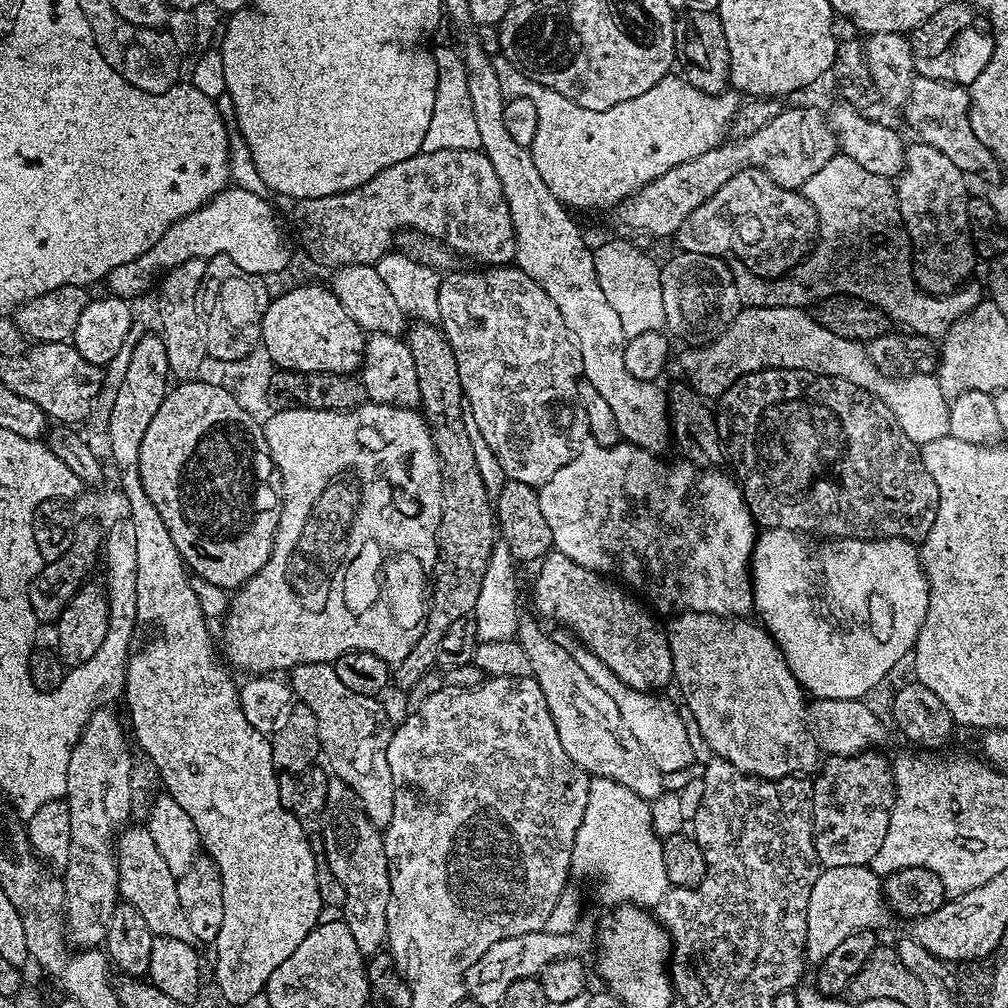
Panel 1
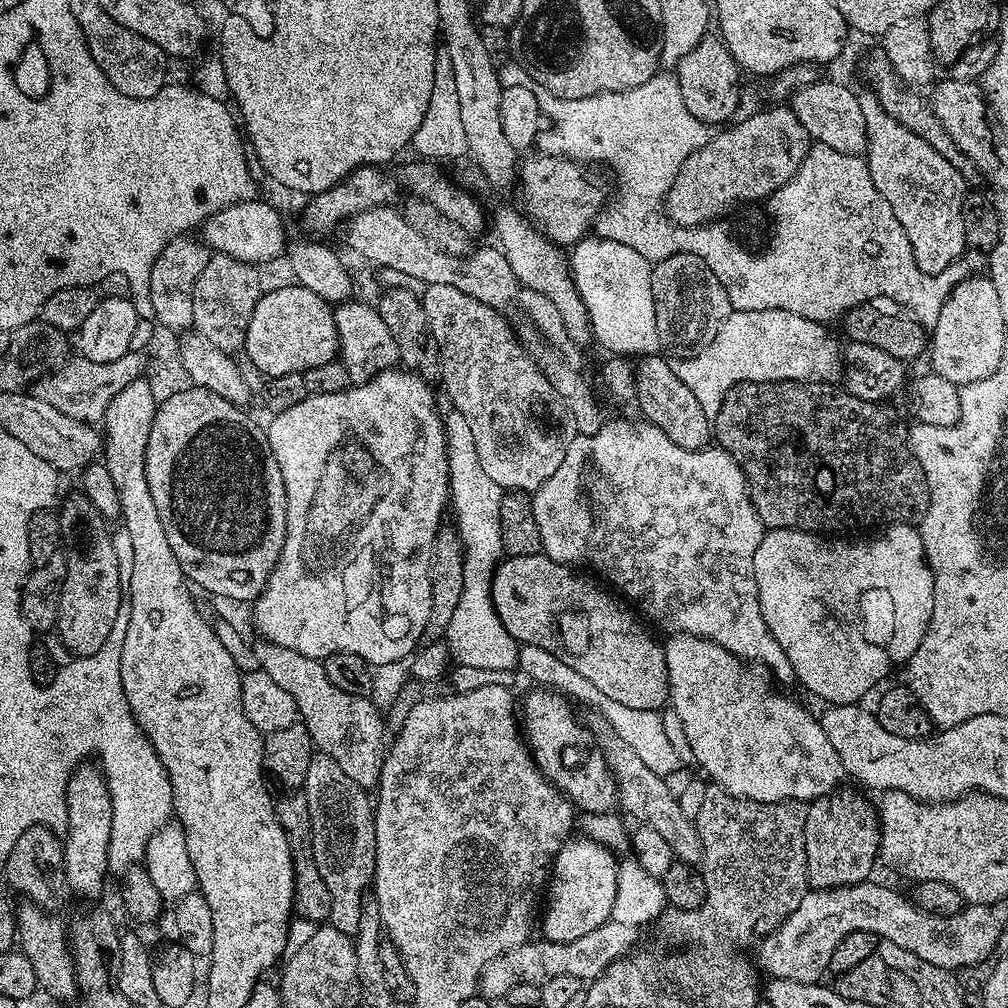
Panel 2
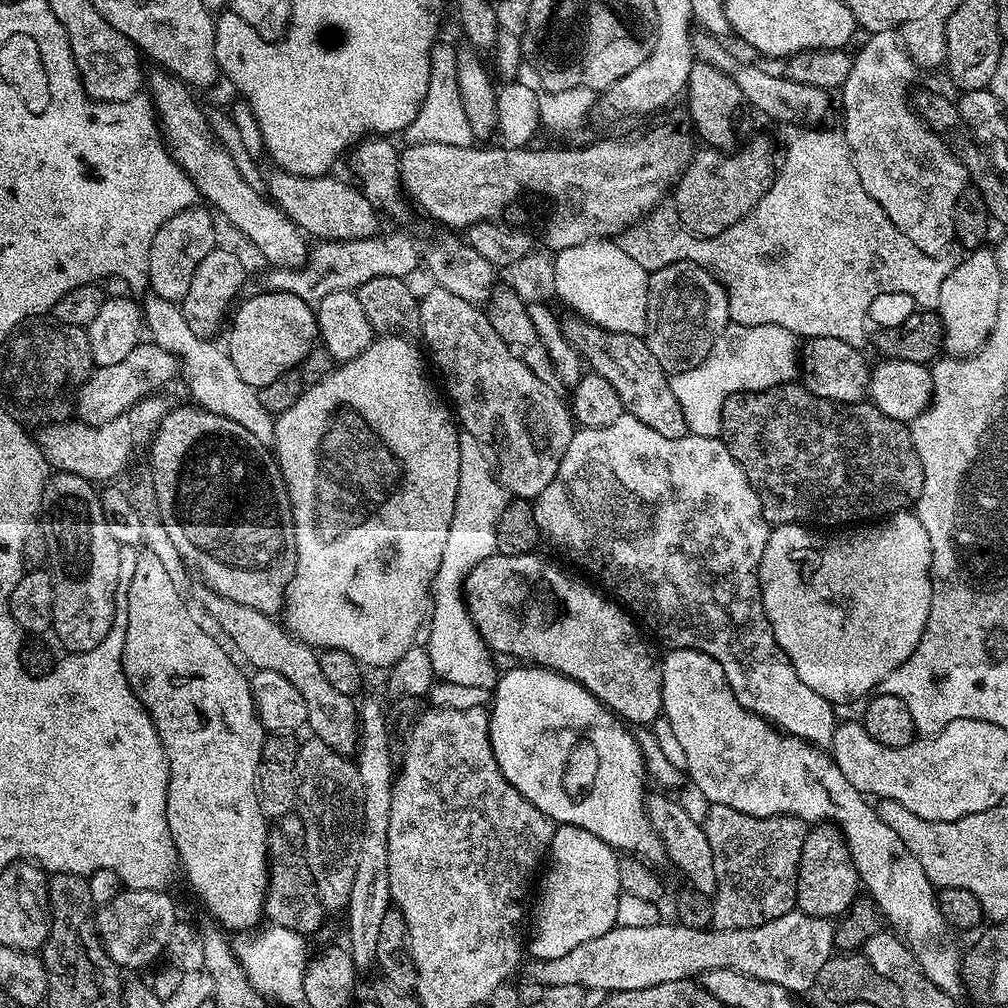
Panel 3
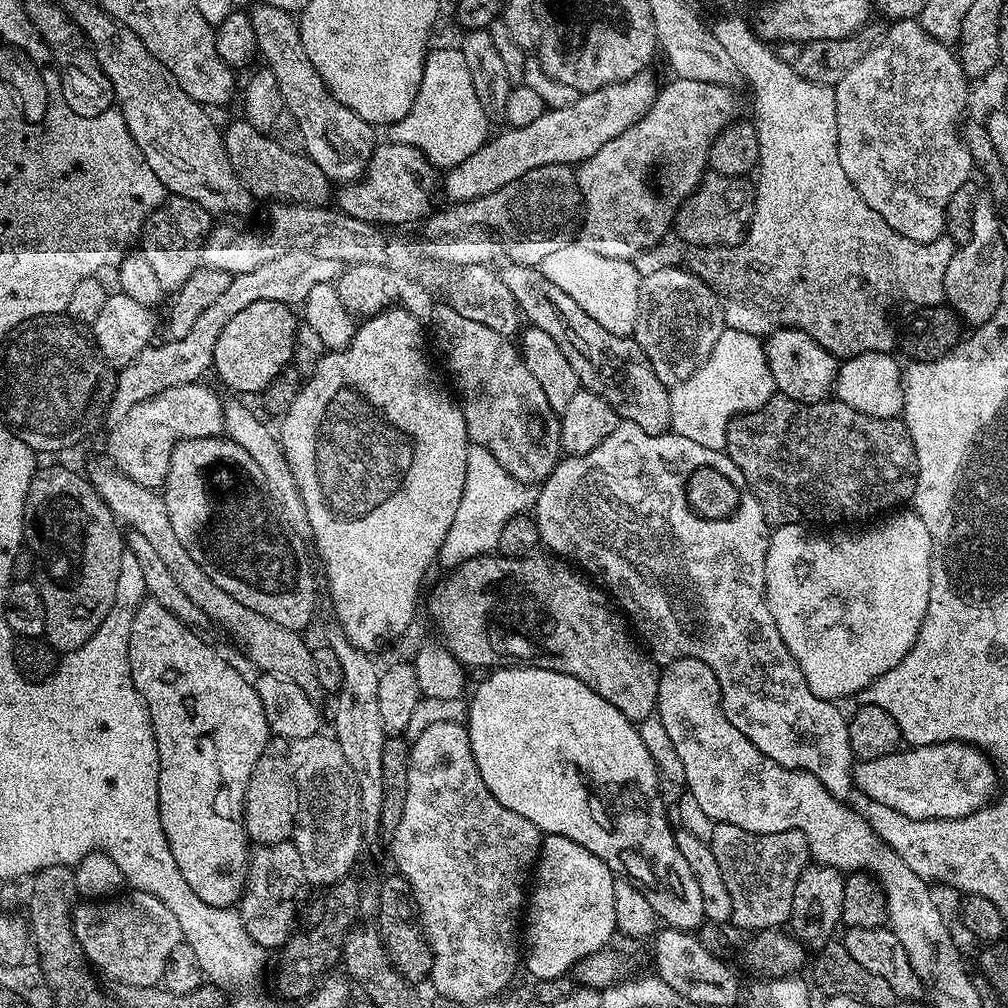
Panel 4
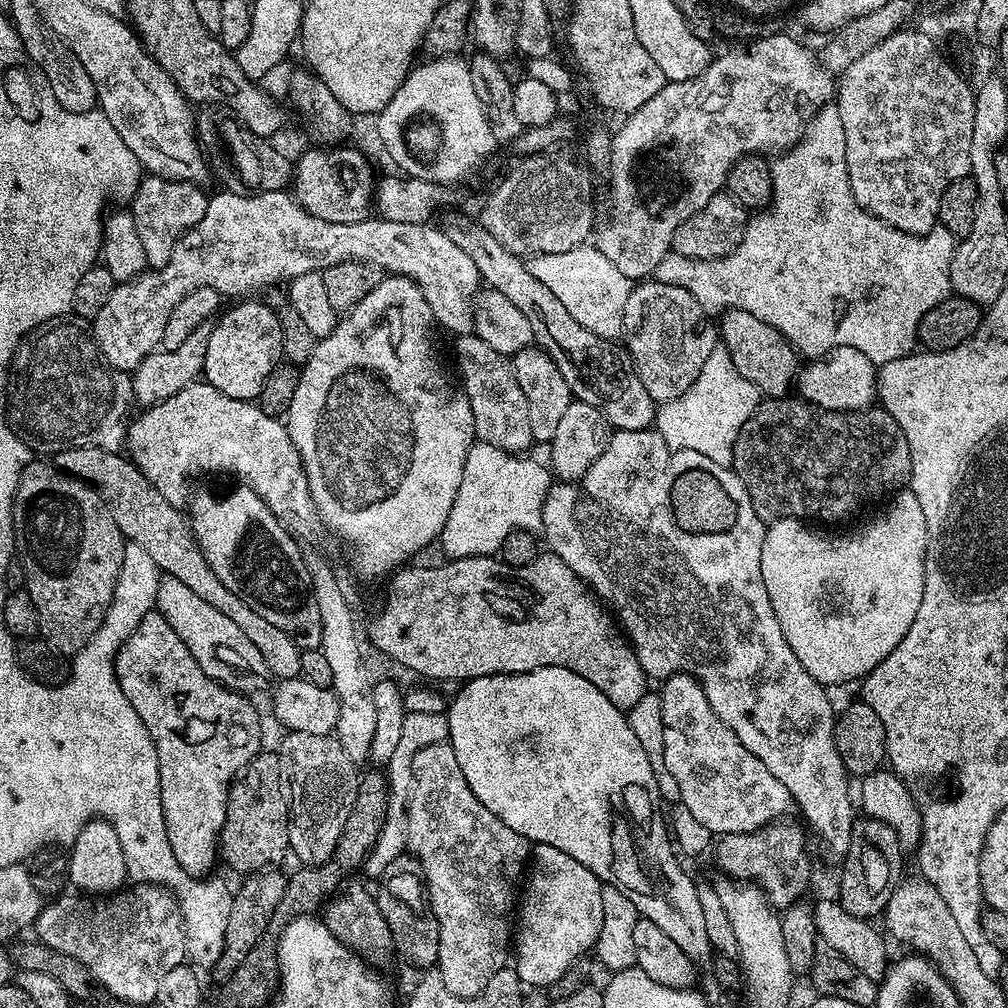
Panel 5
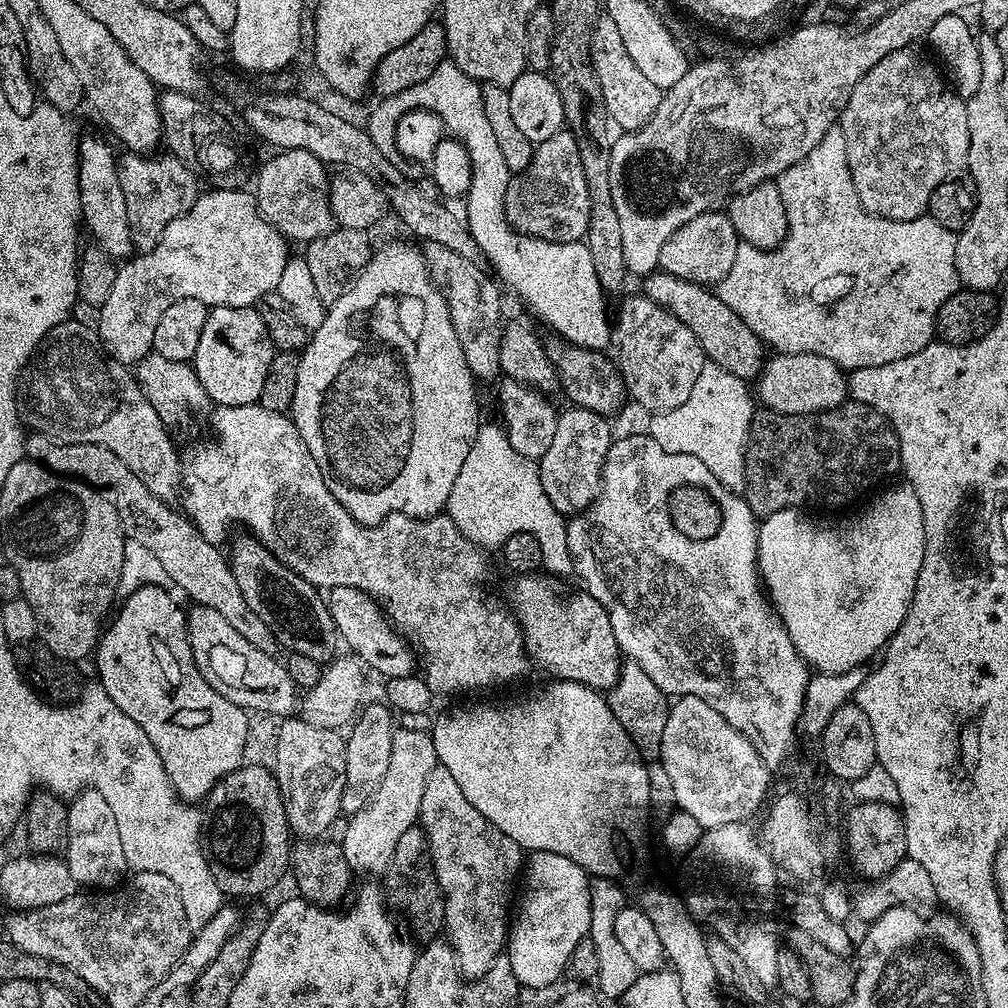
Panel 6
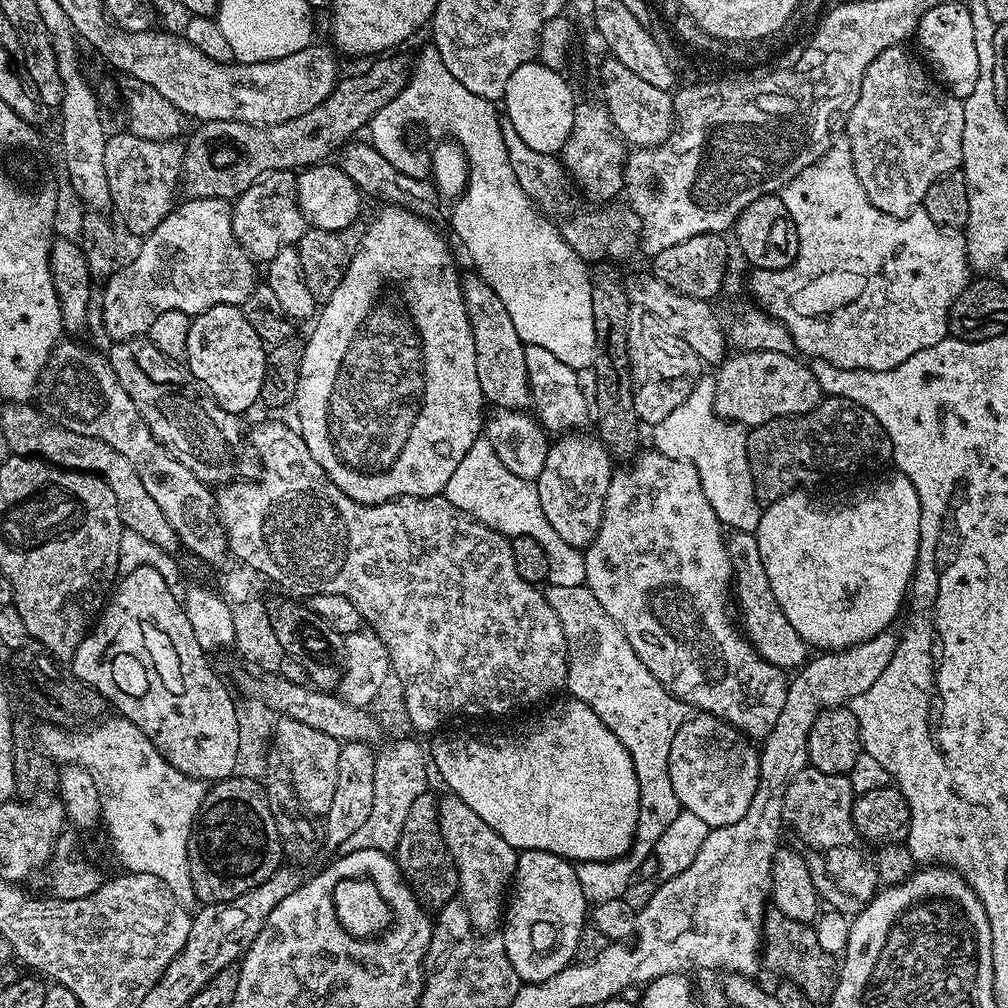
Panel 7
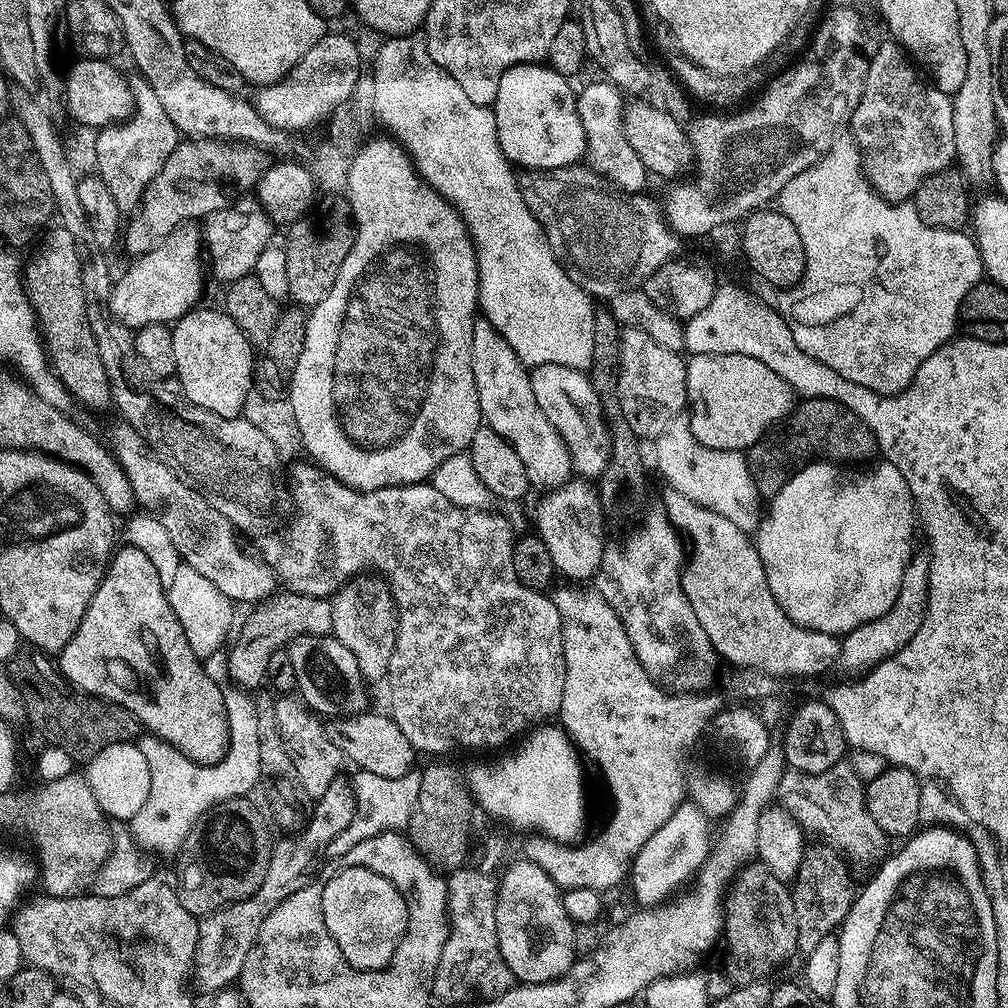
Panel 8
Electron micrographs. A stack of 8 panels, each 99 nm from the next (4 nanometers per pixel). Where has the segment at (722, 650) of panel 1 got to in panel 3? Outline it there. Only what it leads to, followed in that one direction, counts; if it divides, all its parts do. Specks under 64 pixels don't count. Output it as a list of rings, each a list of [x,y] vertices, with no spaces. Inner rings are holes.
[[[674,648],[665,653],[664,660],[662,656],[659,661],[664,703],[662,714],[670,722],[682,751],[686,753],[686,776],[690,783],[706,794],[709,804],[730,806],[754,818],[796,816],[812,826],[831,822],[839,828],[860,875],[863,891],[879,908],[881,917],[893,924],[889,925],[902,937],[934,986],[946,994],[959,997],[960,987],[964,988],[966,984],[965,978],[960,977],[960,948],[952,941],[953,929],[944,921],[937,889],[930,878],[926,878],[922,862],[910,854],[906,842],[902,842],[902,838],[898,838],[898,834],[882,822],[871,803],[867,804],[869,801],[865,793],[846,782],[846,774],[838,770],[835,760],[823,747],[807,744],[797,736],[789,736],[773,728],[767,720],[746,711],[738,698],[734,698],[726,682],[726,674],[722,674],[722,666],[718,666],[710,654],[702,654],[693,648]]]

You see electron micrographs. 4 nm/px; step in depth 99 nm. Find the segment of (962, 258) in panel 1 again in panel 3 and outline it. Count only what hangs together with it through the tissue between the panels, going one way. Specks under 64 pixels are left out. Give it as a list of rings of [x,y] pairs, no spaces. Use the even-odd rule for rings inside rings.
[[[895,31],[873,32],[867,37],[868,41],[852,58],[850,78],[846,78],[844,87],[839,93],[844,103],[844,128],[842,135],[852,152],[854,170],[858,170],[858,182],[862,182],[862,190],[882,206],[886,218],[918,246],[928,256],[938,256],[947,253],[948,243],[953,243],[954,230],[954,202],[969,187],[968,175],[950,154],[950,150],[940,135],[933,132],[916,113],[915,107],[904,95],[908,92],[908,84],[912,84],[918,75],[916,63],[908,57],[908,51]]]

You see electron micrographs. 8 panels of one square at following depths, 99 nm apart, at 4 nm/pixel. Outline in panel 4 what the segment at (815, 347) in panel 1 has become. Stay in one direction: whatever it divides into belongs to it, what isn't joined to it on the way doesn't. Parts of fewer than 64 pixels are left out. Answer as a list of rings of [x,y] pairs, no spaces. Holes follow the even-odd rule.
[[[725,327],[724,332],[718,334],[718,342],[714,342],[714,350],[710,350],[710,358],[706,358],[686,382],[671,385],[668,393],[671,431],[690,438],[690,442],[698,442],[698,446],[706,446],[706,450],[725,451],[728,423],[743,412],[757,412],[776,392],[764,345],[759,336]]]

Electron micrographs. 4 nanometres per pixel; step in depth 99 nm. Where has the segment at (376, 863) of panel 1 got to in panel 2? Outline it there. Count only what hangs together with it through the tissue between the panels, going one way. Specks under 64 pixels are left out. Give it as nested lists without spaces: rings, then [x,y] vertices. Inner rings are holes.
[[[322,751],[313,755],[306,770],[302,795],[310,806],[314,862],[318,866],[318,874],[322,874],[322,882],[326,882],[326,890],[330,890],[328,920],[331,927],[355,937],[366,903],[364,891],[367,888],[369,891],[376,875],[376,818],[373,801],[365,788],[353,782],[342,771],[342,766],[338,766],[334,758]]]

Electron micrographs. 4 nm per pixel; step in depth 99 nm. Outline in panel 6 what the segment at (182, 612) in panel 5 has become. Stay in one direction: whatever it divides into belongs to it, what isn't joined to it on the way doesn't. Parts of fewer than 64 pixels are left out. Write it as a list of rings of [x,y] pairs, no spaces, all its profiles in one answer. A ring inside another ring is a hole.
[[[197,604],[187,609],[188,641],[194,662],[222,698],[234,702],[249,713],[265,712],[275,718],[288,718],[297,711],[302,699],[301,693],[294,686],[287,667],[275,660],[272,652],[258,650],[258,646],[246,642],[218,610],[210,610],[210,606]]]

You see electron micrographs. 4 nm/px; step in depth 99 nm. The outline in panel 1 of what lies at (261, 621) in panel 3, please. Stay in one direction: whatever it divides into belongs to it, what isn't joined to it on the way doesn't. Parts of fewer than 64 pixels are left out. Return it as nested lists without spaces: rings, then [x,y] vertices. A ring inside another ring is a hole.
[[[310,662],[300,664],[291,669],[290,687],[295,699],[304,704],[314,714],[314,722],[318,722],[318,738],[323,759],[328,759],[332,767],[331,775],[335,779],[346,782],[350,790],[354,790],[360,809],[370,818],[370,822],[378,829],[385,829],[394,812],[394,782],[390,782],[390,762],[386,762],[386,750],[390,746],[390,738],[394,731],[394,720],[388,717],[388,712],[375,696],[354,694],[339,680],[335,667],[331,663],[319,664]]]

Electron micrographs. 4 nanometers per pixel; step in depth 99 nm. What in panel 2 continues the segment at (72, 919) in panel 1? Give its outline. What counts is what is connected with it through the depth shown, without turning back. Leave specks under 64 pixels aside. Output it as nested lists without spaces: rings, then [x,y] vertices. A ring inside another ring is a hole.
[[[81,766],[73,772],[68,779],[66,790],[66,810],[68,822],[65,835],[62,840],[64,850],[64,882],[69,893],[76,896],[100,896],[104,892],[104,879],[110,876],[108,867],[108,843],[110,842],[110,830],[112,829],[112,795],[108,789],[108,781],[99,767],[87,768]]]

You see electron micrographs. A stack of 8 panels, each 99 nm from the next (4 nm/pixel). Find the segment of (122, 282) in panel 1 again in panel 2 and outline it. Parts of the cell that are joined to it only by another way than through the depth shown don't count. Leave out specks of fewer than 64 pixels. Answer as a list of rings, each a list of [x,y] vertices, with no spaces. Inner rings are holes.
[[[263,198],[240,200],[236,204],[218,210],[218,214],[204,221],[202,239],[213,253],[233,256],[247,264],[260,266],[263,260],[272,260],[280,251],[280,255],[285,251],[283,222],[285,223],[281,213],[277,212],[267,200]]]

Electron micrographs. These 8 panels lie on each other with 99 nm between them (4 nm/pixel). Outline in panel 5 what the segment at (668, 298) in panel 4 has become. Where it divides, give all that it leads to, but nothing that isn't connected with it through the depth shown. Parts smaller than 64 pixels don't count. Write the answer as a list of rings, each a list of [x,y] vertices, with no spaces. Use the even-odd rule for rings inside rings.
[[[648,278],[633,287],[630,298],[626,298],[622,343],[624,347],[628,349],[628,354],[632,357],[632,365],[636,367],[638,378],[642,378],[642,386],[646,386],[646,394],[650,394],[652,400],[657,402],[676,400],[683,392],[690,390],[694,378],[698,378],[698,373],[702,371],[702,365],[706,363],[706,358],[710,358],[710,350],[714,350],[718,347],[718,328],[714,320],[711,320],[708,316],[711,316],[709,309],[701,306],[698,302],[698,298],[694,298],[694,294],[690,294],[690,290],[682,290],[682,286],[666,286],[666,282],[658,282],[654,278]]]

